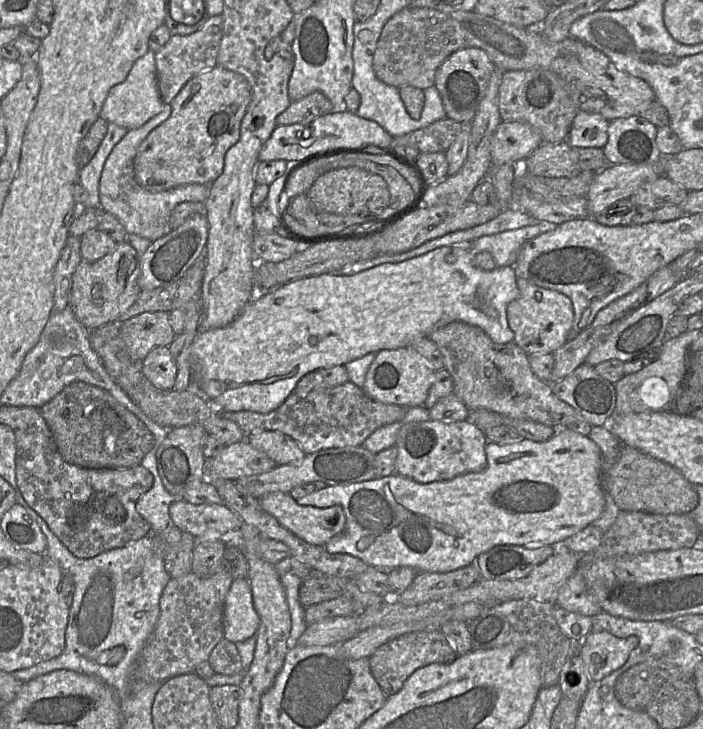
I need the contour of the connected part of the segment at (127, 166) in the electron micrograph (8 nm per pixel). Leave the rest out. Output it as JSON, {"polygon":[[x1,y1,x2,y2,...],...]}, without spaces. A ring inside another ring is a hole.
{"polygon":[[163,103,163,108,159,114,149,119,142,126,129,129,114,146,105,161,99,182,101,209,116,216,123,224,127,234,136,234,149,241,161,238,172,230,170,216,178,204,182,202,204,203,210,188,210,185,207,184,191,183,165,191,151,192,137,182,134,172,134,158,137,148,153,129,169,118,170,114,170,105]]}

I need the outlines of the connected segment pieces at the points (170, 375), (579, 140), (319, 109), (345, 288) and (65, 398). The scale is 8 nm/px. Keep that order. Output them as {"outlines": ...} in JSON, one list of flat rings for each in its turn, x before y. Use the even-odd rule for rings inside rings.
{"outlines":[[[168,347,152,349,141,362,141,369,155,387,162,390,174,389,177,369]],[[580,111,574,118,566,142,572,147,603,148,610,121,597,113]],[[319,91,312,92,301,99,292,101,276,118,277,125,310,122,316,117,326,115,335,109,330,100]],[[457,245,442,246,420,256,396,263,383,263,351,275,323,273,301,278,280,285,269,291,261,291,247,304,242,313,232,323,224,327,199,333,191,345,191,373,193,373,196,383,206,399,218,409,227,412,253,411,269,413,281,406,293,393,298,381,313,370,338,365,345,366,348,362,369,353,377,353,381,350,395,350,410,346,415,340,428,337,434,330,454,321,465,322,481,328,495,343,506,344,513,342,514,333,509,327,506,311,508,304,518,297,517,276,513,266,497,266,489,271,479,269,474,265,474,255,472,255,471,251]],[[73,382,67,385,58,395,39,408,54,436,63,459,69,464,83,468,124,469,140,465,144,456,156,447,156,440,147,426,125,406,120,404,103,388,84,383]]]}

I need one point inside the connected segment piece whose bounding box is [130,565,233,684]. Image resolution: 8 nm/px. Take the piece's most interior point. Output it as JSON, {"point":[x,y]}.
{"point":[190,625]}

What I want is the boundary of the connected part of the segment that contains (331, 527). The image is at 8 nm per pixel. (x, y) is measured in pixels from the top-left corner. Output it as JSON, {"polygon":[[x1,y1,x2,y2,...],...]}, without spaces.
{"polygon":[[267,493,259,499,262,509,275,517,278,522,302,540,313,545,325,545,332,538,343,533,346,516,341,506,318,508,301,506,289,493]]}

